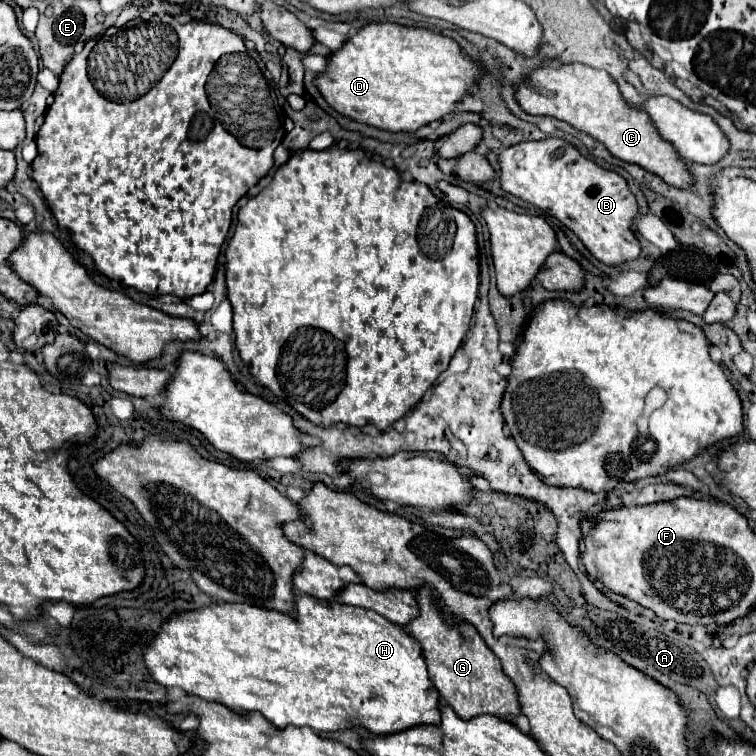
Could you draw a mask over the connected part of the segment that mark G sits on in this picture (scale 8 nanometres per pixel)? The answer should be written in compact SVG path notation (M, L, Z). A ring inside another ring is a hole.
M420 588L414 594L420 604L420 616L408 624L408 630L424 648L430 680L440 692L442 700L450 708L454 708L454 712L462 720L470 720L480 714L492 714L496 718L516 722L520 714L518 692L512 686L512 680L500 668L500 660L494 656L492 650L488 650L480 634L468 624L462 624L464 634L462 628L448 626L442 620L438 604L430 602L430 592L426 588Z

